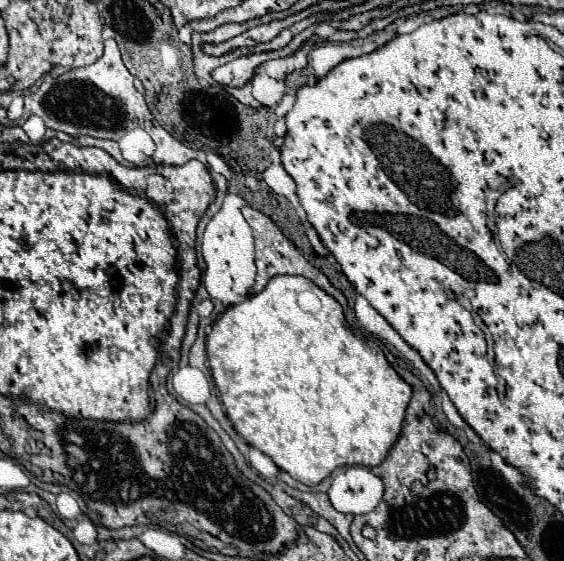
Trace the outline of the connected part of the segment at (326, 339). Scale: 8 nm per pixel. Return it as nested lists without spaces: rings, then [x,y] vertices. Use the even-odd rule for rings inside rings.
[[[287,274],[273,276],[259,294],[249,296],[241,304],[229,306],[223,314],[219,314],[219,318],[213,322],[211,334],[207,336],[207,358],[209,358],[213,382],[219,390],[223,406],[227,408],[227,416],[231,418],[233,428],[237,428],[237,432],[247,440],[247,444],[251,444],[257,450],[261,450],[263,454],[267,454],[277,464],[277,468],[285,470],[291,478],[295,478],[307,486],[319,484],[323,478],[327,478],[339,466],[353,466],[353,464],[367,466],[367,468],[379,466],[401,434],[403,416],[405,416],[407,404],[411,400],[411,386],[399,378],[399,374],[389,366],[389,362],[385,360],[385,354],[381,350],[375,352],[365,342],[356,338],[345,322],[343,308],[339,306],[339,302],[303,276],[287,276]]]

